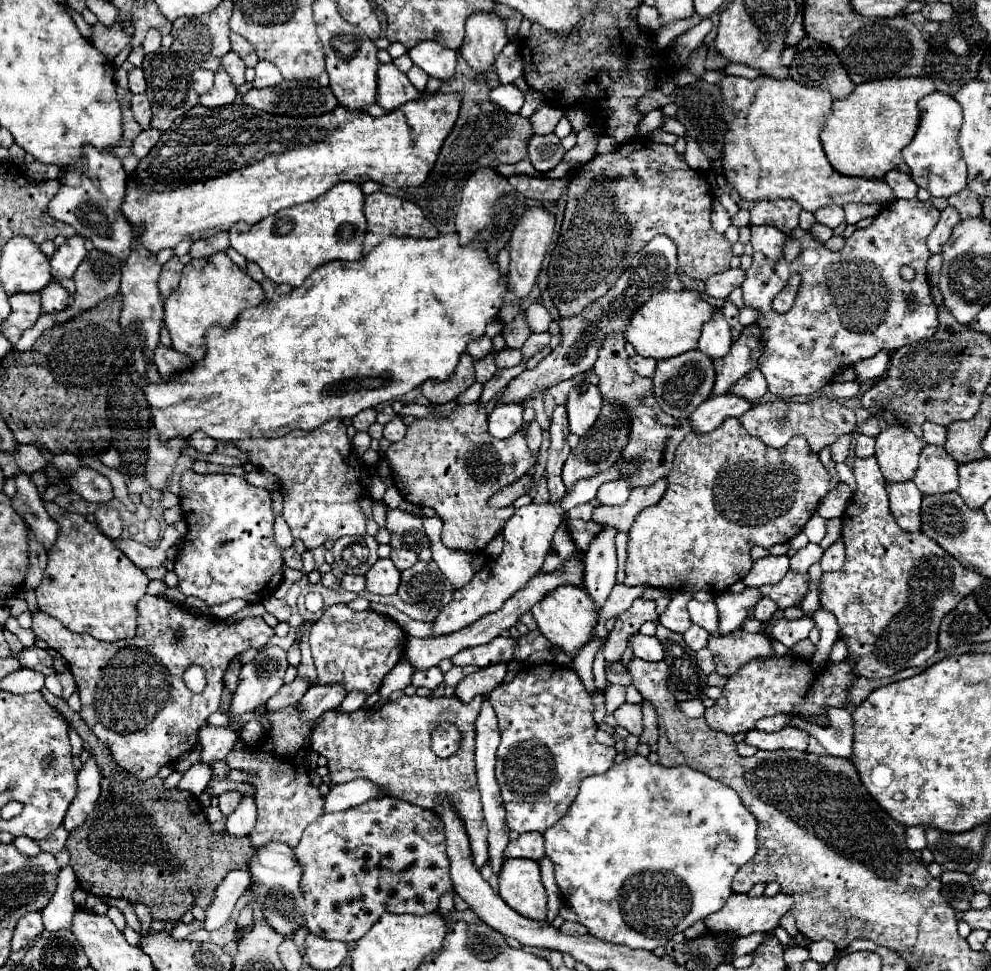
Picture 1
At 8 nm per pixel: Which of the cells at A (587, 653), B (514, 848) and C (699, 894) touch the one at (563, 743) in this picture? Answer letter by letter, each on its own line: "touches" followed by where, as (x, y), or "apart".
A: touches (582, 681)
B: touches (532, 831)
C: touches (576, 795)

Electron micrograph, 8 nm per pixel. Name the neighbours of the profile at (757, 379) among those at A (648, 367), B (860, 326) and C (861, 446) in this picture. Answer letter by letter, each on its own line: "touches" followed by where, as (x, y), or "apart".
A: apart
B: touches (764, 377)
C: apart

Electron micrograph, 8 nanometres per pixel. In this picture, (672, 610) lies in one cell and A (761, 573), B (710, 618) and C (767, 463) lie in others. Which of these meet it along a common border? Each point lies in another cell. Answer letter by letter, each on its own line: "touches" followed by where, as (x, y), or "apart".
A: apart
B: touches (688, 611)
C: touches (684, 591)

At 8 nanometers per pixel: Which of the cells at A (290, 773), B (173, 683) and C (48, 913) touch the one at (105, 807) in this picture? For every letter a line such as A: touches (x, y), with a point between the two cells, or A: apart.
A: touches (252, 843)
B: touches (110, 752)
C: touches (75, 875)

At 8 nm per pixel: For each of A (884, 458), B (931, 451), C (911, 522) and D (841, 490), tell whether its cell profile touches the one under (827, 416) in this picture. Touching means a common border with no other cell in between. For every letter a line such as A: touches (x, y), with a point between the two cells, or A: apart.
A: apart
B: apart
C: apart
D: apart

